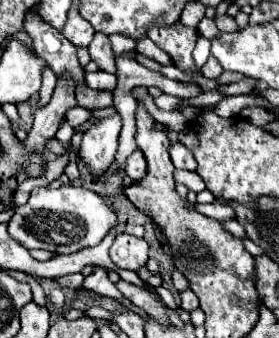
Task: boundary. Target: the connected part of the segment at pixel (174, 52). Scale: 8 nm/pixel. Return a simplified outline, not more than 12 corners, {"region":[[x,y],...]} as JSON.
{"region":[[182,22],[147,35],[180,70],[196,70],[196,28]]}

